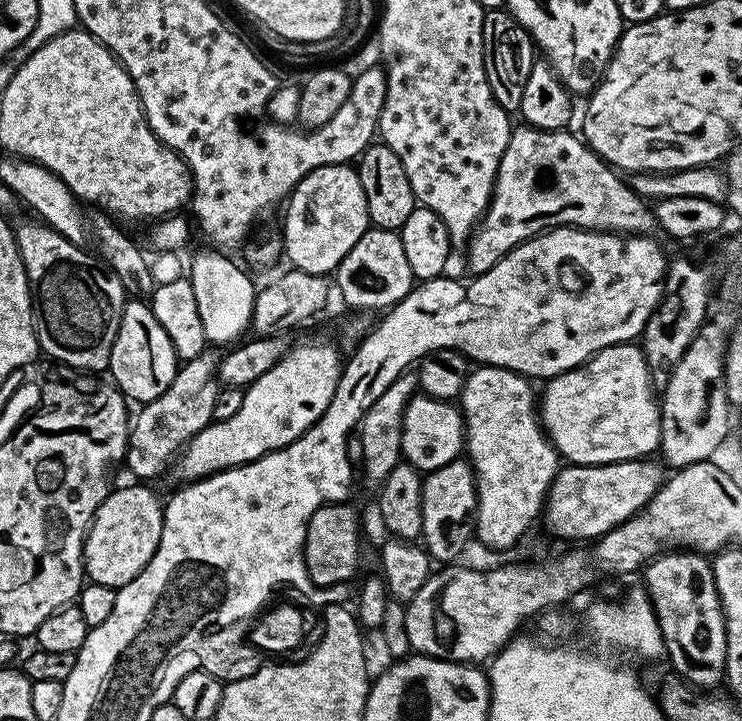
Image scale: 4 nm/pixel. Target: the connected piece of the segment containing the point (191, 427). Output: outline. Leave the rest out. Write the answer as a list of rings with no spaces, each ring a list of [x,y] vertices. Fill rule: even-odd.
[[[206,350],[198,358],[179,365],[174,382],[158,398],[143,405],[140,413],[135,413],[134,423],[130,428],[130,443],[126,465],[140,482],[152,482],[152,479],[171,465],[184,451],[193,438],[212,423],[214,402],[222,387],[218,379],[218,356],[215,351]]]

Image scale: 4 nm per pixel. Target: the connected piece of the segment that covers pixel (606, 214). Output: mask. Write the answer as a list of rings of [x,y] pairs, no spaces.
[[[523,122],[517,123],[513,127],[510,134],[510,142],[506,146],[506,150],[502,154],[502,162],[498,166],[498,174],[494,182],[494,190],[492,191],[492,201],[488,203],[488,208],[484,212],[484,219],[476,225],[476,231],[473,232],[472,237],[468,239],[466,245],[466,253],[468,252],[468,268],[472,276],[481,276],[486,270],[492,267],[501,260],[507,252],[512,248],[516,248],[524,240],[531,240],[533,236],[539,236],[545,230],[553,228],[587,228],[589,232],[614,232],[617,234],[631,234],[634,236],[643,236],[651,233],[657,227],[656,213],[650,207],[649,201],[643,200],[635,190],[633,190],[631,183],[619,180],[617,169],[605,164],[597,152],[592,151],[587,143],[579,135],[571,136],[571,131],[565,130],[563,132],[555,132],[554,130],[538,130],[531,128],[530,125]]]

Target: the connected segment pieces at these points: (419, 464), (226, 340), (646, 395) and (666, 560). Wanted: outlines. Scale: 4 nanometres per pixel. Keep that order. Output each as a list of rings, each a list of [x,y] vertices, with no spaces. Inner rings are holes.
[[[423,394],[408,399],[406,414],[402,418],[402,456],[407,463],[414,465],[421,474],[427,474],[457,459],[465,444],[464,418],[455,403]]]
[[[220,250],[207,251],[200,252],[193,258],[192,269],[186,272],[186,276],[194,286],[194,302],[198,302],[198,315],[202,317],[202,330],[206,330],[208,344],[212,346],[216,346],[214,344],[232,346],[245,335],[245,333],[243,334],[244,331],[247,333],[251,329],[258,288],[257,285],[252,285],[251,278],[228,257],[231,255]]]
[[[629,342],[626,344],[615,344],[609,348],[603,348],[597,352],[591,360],[587,360],[579,368],[572,368],[569,372],[563,372],[560,376],[553,376],[551,380],[543,385],[542,395],[538,400],[538,411],[541,421],[544,425],[545,432],[548,433],[548,438],[555,446],[556,451],[568,464],[617,464],[623,460],[638,460],[648,458],[659,449],[660,446],[660,406],[658,396],[652,393],[652,376],[648,373],[650,363],[644,357],[644,350],[635,343]]]
[[[672,550],[657,556],[643,569],[643,576],[675,675],[697,690],[719,689],[716,687],[725,683],[726,622],[709,557],[691,550]]]

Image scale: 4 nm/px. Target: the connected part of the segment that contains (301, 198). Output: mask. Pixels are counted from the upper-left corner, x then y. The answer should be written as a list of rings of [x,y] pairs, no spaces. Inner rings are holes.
[[[331,164],[316,168],[292,192],[286,201],[288,213],[284,216],[284,237],[283,255],[289,260],[291,267],[297,272],[309,272],[315,276],[327,277],[335,273],[336,267],[346,258],[350,246],[362,238],[362,234],[368,231],[370,221],[366,210],[366,194],[362,194],[362,182],[360,173],[355,167],[348,164]]]

